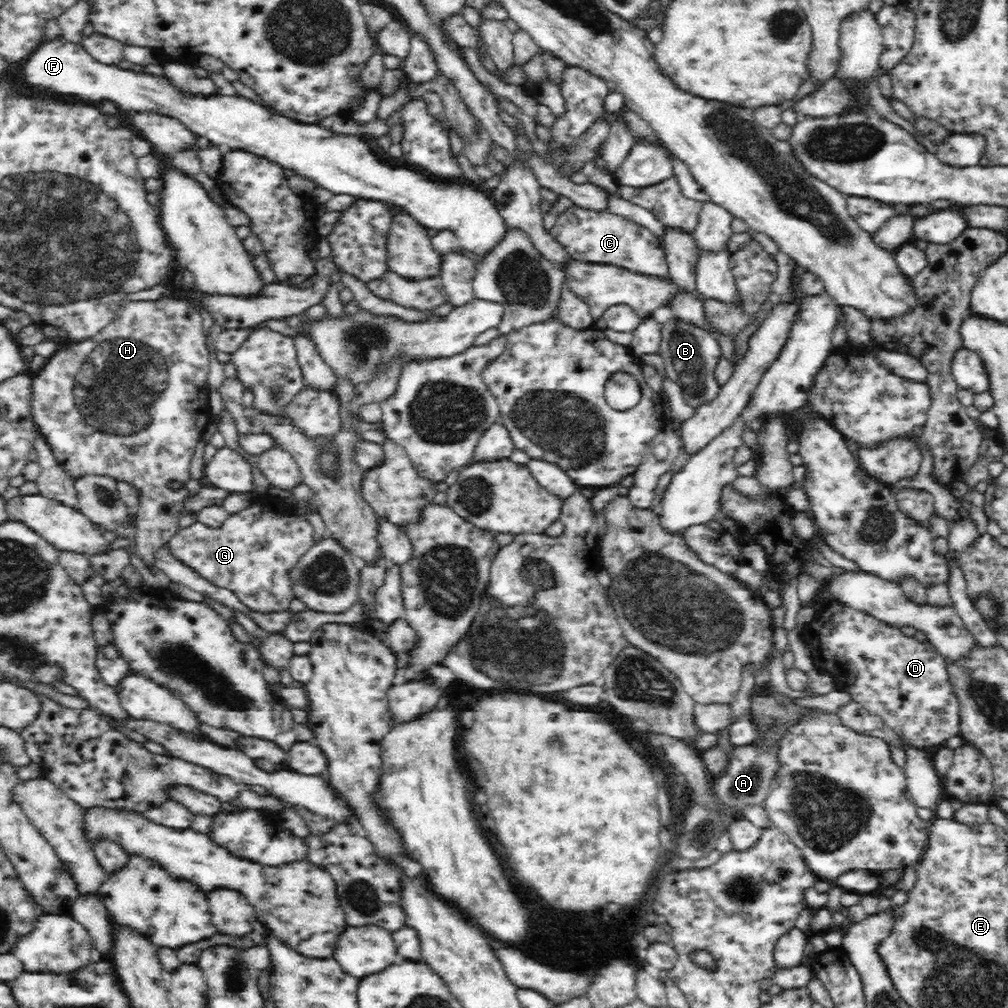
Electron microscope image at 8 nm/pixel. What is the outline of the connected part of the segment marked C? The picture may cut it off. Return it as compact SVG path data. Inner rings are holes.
M569 206L564 212L564 214L560 215L555 220L555 225L552 228L549 228L551 233L554 235L554 238L561 242L565 249L570 252L571 257L574 261L583 262L583 263L594 263L598 265L605 265L605 264L614 264L616 266L624 266L629 268L630 270L637 270L638 272L643 272L644 274L657 274L658 276L663 276L664 274L669 274L667 260L666 260L666 253L664 245L662 245L662 239L658 238L656 234L653 234L648 228L633 222L632 220L628 220L628 218L624 218L624 216L620 216L620 214L612 214L612 212L608 211L608 207L602 208L590 208L589 206Z

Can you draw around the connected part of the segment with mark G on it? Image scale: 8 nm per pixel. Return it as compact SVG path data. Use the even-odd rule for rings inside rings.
M258 500L241 512L229 514L218 527L210 527L198 520L191 526L182 526L170 538L166 538L161 550L167 550L184 567L194 570L214 586L234 592L238 600L250 610L268 614L286 610L294 600L291 576L302 558L314 546L313 535L312 523L298 510L290 507L285 514L279 514L266 500Z

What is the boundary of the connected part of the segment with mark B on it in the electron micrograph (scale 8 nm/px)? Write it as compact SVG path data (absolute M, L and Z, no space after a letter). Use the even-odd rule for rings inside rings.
M677 316L658 323L658 329L660 329L658 354L664 359L667 378L681 385L688 404L696 407L704 400L716 396L719 384L712 376L712 368L714 362L722 355L722 348L712 332Z

